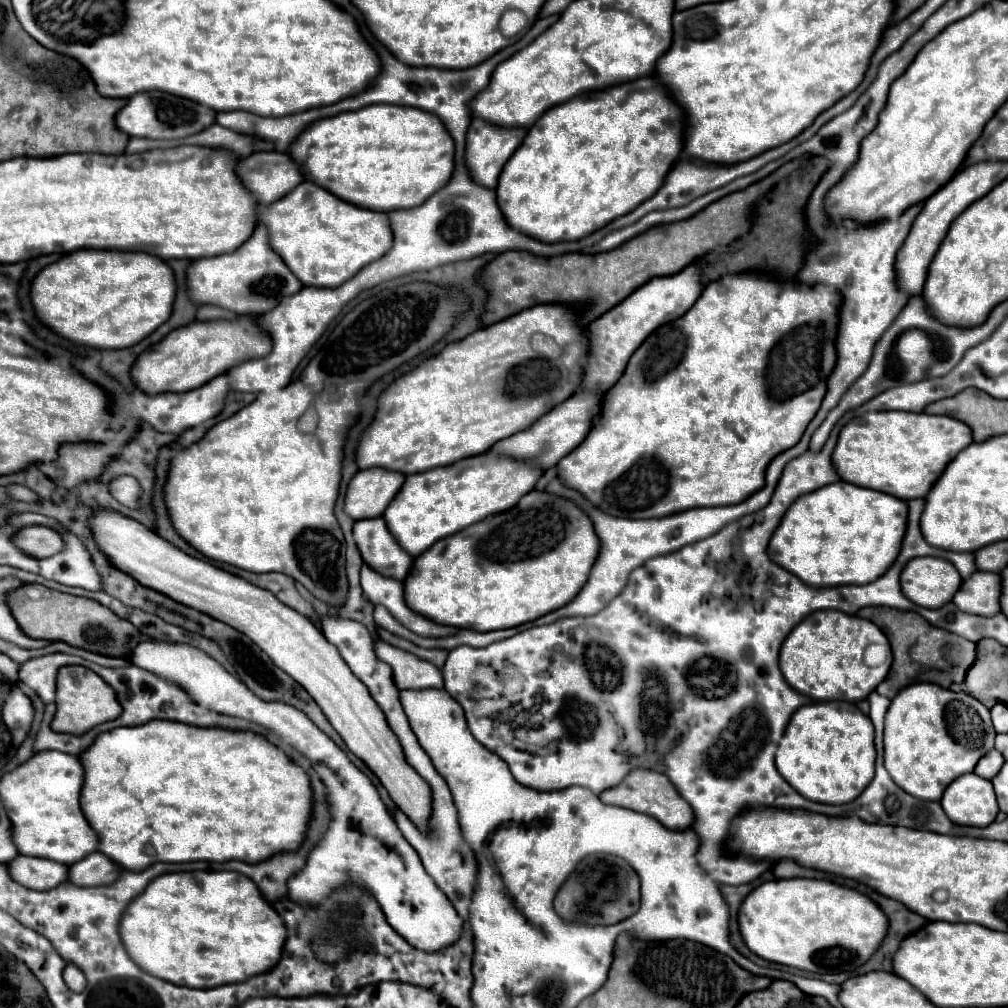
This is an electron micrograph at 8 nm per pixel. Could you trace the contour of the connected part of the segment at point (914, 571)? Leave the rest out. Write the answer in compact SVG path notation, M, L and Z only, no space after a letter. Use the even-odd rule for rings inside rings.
M924 556L906 564L900 576L902 592L922 608L942 608L952 602L962 578L952 562L944 558Z

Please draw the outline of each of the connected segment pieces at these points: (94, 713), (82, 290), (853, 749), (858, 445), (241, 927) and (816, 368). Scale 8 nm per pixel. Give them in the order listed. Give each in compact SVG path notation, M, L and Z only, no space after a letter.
M62 666L58 670L54 702L56 702L56 714L50 724L54 732L82 734L90 726L118 718L122 712L114 690L100 676L96 676L96 672L92 672L90 668L84 668L84 666Z
M72 252L42 268L30 286L30 300L36 318L60 338L98 350L130 348L164 324L172 312L176 294L174 274L164 260L142 256L142 252Z
M814 702L800 706L792 714L776 750L776 768L784 780L802 796L826 804L854 800L874 778L874 760L874 726L850 702Z
M868 412L850 420L832 454L844 482L880 490L900 500L926 498L954 456L972 444L972 430L950 416L910 412Z
M178 872L154 878L146 890L136 896L122 912L118 924L120 940L128 956L150 976L162 978L186 988L214 988L232 982L244 982L254 974L270 970L282 952L286 928L270 904L258 896L250 878L238 872Z
M728 274L704 288L696 304L678 320L652 332L646 342L632 354L622 378L602 396L600 414L592 420L592 428L584 442L576 446L568 456L558 462L558 478L566 488L578 490L592 506L604 514L616 518L664 518L692 508L704 506L730 506L740 504L764 486L764 470L774 456L792 448L804 434L808 422L814 418L820 402L826 394L826 378L830 376L836 362L836 310L840 304L840 294L826 286L802 286L796 280L778 282L768 274Z

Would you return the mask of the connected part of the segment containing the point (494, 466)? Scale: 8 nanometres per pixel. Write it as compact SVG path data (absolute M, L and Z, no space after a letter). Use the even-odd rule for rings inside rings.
M490 452L464 458L444 468L432 468L414 476L406 476L406 482L384 510L382 518L392 536L410 556L420 556L434 542L484 520L486 516L506 512L528 494L542 470L530 468L524 462L516 462L504 456L490 456Z

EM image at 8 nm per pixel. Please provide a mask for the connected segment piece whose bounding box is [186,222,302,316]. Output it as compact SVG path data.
M262 222L258 223L252 236L234 252L200 258L186 268L186 290L188 298L194 304L214 304L234 312L236 316L266 314L282 298L296 294L300 288L302 284L298 284L294 276L290 276L286 264L282 264L282 260L278 260L278 256L270 252L270 246L266 244L266 228L262 226Z

